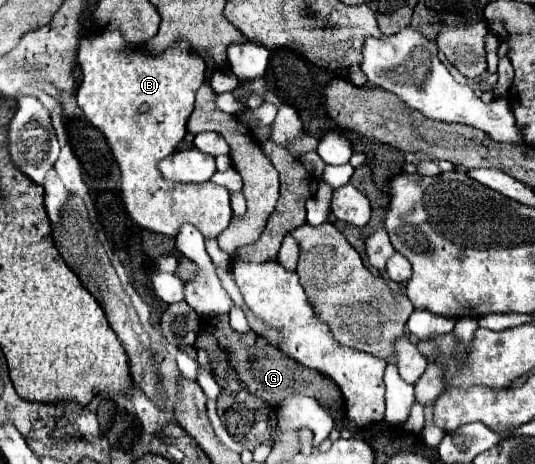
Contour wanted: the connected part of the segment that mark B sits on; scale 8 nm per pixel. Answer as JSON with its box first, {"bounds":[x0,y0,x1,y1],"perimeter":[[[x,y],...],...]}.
{"bounds":[77,31,231,239],"perimeter":[[[107,31],[107,33],[93,35],[93,37],[85,37],[85,39],[81,41],[81,45],[79,45],[79,63],[81,63],[81,71],[83,71],[83,83],[81,83],[79,91],[77,91],[77,103],[79,103],[79,107],[83,109],[85,117],[87,117],[99,131],[103,131],[103,135],[107,137],[107,143],[109,143],[109,147],[111,147],[111,151],[113,151],[113,155],[115,155],[115,161],[119,163],[119,169],[121,169],[121,191],[123,191],[125,207],[127,207],[131,219],[133,219],[139,227],[143,227],[143,229],[149,229],[149,231],[155,231],[155,233],[161,233],[161,235],[169,235],[169,237],[175,237],[175,233],[179,231],[179,227],[181,227],[183,223],[195,225],[195,227],[205,235],[205,239],[217,237],[217,235],[229,225],[229,221],[231,221],[229,191],[227,191],[225,187],[213,185],[213,183],[209,183],[209,181],[207,181],[207,183],[187,183],[187,185],[185,185],[185,183],[171,183],[171,181],[163,179],[161,173],[159,173],[159,169],[157,169],[157,163],[159,163],[165,155],[173,153],[173,151],[177,149],[177,143],[183,141],[183,137],[185,137],[185,133],[187,133],[187,127],[185,127],[185,125],[187,125],[187,119],[189,119],[189,115],[191,115],[191,111],[193,111],[195,93],[197,93],[197,89],[203,85],[203,81],[205,81],[205,61],[193,51],[193,47],[191,47],[187,41],[177,41],[177,43],[173,43],[173,45],[169,47],[169,51],[165,51],[165,53],[161,53],[161,55],[155,57],[155,55],[149,55],[149,53],[145,51],[145,45],[129,45],[129,43],[123,39],[123,35],[121,35],[119,31]]]}

